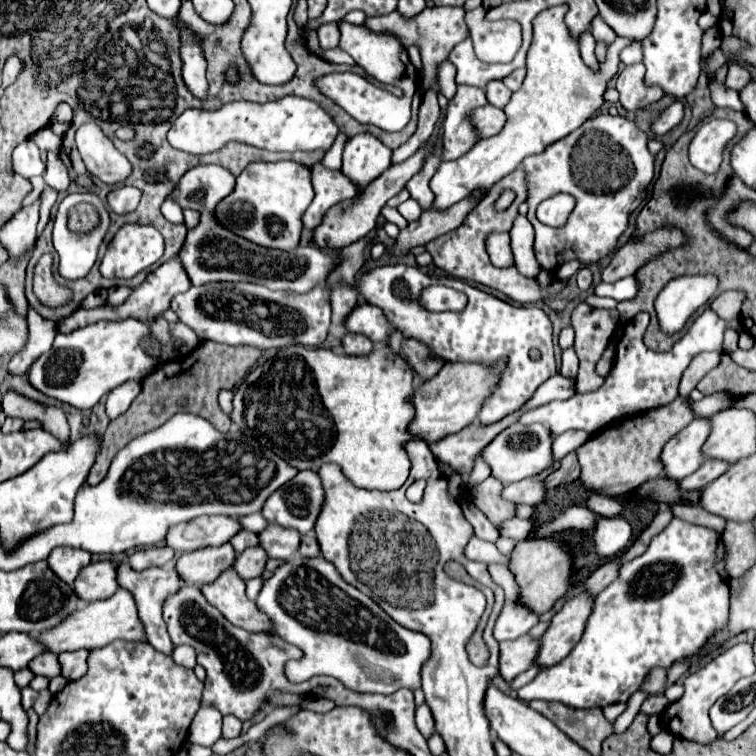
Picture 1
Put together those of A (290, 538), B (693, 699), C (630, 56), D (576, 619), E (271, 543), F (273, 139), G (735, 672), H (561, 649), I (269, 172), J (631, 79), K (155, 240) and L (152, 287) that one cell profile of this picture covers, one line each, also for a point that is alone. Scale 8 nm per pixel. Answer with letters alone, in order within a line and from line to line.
A E
B G
C
D H
F
I
J
K
L

